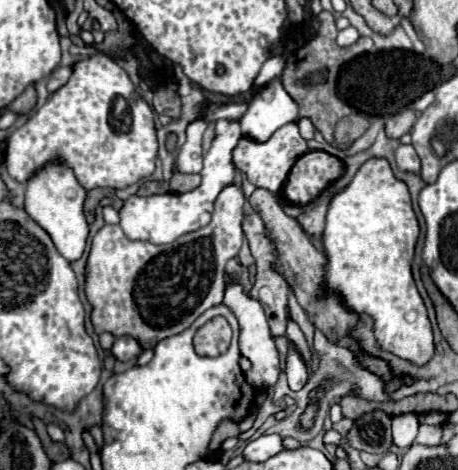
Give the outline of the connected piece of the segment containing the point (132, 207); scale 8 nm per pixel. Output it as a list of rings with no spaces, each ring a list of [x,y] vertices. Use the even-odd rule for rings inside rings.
[[[219,120],[215,124],[215,140],[209,148],[209,152],[203,158],[203,180],[201,184],[185,194],[153,194],[153,196],[129,196],[123,202],[123,208],[119,210],[125,236],[129,240],[147,240],[151,244],[169,244],[177,240],[179,236],[199,230],[205,226],[213,216],[213,204],[217,194],[223,190],[223,186],[233,182],[235,166],[231,162],[231,150],[235,148],[237,140],[241,138],[239,122],[235,120]]]

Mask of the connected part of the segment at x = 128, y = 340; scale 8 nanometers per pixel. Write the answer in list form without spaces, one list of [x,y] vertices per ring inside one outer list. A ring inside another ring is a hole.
[[[121,336],[121,338],[115,340],[111,352],[119,362],[129,362],[129,360],[133,360],[133,358],[137,358],[141,354],[141,346],[139,346],[139,342],[135,338]]]

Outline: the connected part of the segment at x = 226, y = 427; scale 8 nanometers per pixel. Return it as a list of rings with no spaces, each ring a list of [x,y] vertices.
[[[231,420],[221,422],[219,428],[217,428],[215,434],[213,434],[213,440],[211,440],[211,444],[209,444],[209,450],[211,450],[211,452],[219,452],[219,450],[221,450],[221,444],[223,444],[227,438],[231,438],[231,436],[239,436],[239,424],[235,424],[235,422],[231,422]]]

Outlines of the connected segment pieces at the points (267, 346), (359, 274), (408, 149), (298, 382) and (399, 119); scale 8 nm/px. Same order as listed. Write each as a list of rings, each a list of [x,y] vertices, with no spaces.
[[[227,274],[225,276],[225,296],[223,296],[223,304],[227,308],[231,308],[231,312],[237,316],[239,320],[239,326],[241,326],[241,334],[239,334],[239,350],[241,354],[253,364],[251,370],[245,374],[247,382],[255,388],[263,388],[263,386],[273,386],[277,380],[279,380],[279,374],[281,374],[281,368],[279,368],[279,352],[277,352],[277,346],[275,346],[275,340],[271,336],[271,330],[269,330],[269,324],[267,324],[267,318],[265,318],[265,312],[263,312],[263,306],[253,300],[245,288],[235,280],[233,274]]]
[[[369,158],[357,170],[355,178],[347,184],[347,188],[339,192],[329,204],[327,224],[323,232],[323,244],[327,252],[327,266],[325,266],[327,288],[331,292],[339,292],[351,310],[373,316],[375,336],[381,348],[401,358],[407,358],[415,364],[425,364],[433,356],[433,332],[425,304],[415,288],[411,274],[411,262],[413,262],[417,238],[419,238],[419,222],[411,204],[409,188],[403,180],[395,178],[385,158]]]
[[[401,144],[395,152],[395,160],[397,160],[397,166],[405,172],[419,172],[421,170],[419,156],[411,144]]]
[[[291,350],[289,358],[287,358],[285,372],[287,372],[287,378],[289,378],[289,388],[295,390],[295,392],[299,392],[305,386],[307,378],[309,378],[307,366],[305,366],[305,362],[301,360],[301,356],[295,350]]]
[[[403,110],[403,112],[397,112],[395,116],[389,116],[387,122],[385,122],[385,132],[389,138],[401,138],[403,134],[411,132],[413,124],[415,124],[415,112],[413,110]]]

